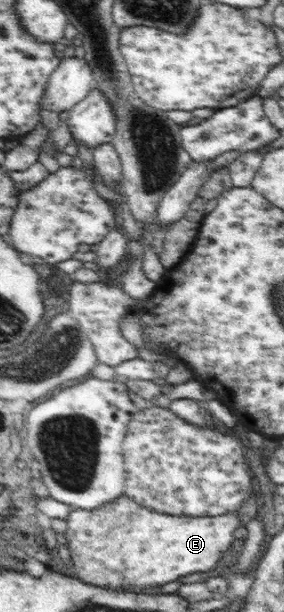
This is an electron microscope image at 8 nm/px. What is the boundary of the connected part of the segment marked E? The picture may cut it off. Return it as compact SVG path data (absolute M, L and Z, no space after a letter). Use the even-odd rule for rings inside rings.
M125 494L112 502L98 506L96 510L72 508L67 518L66 539L71 564L66 564L67 574L94 586L102 586L116 591L129 591L132 588L148 590L150 587L164 586L194 572L215 569L227 556L226 552L234 540L233 532L242 526L237 512L226 512L218 516L192 517L160 514L140 506Z

